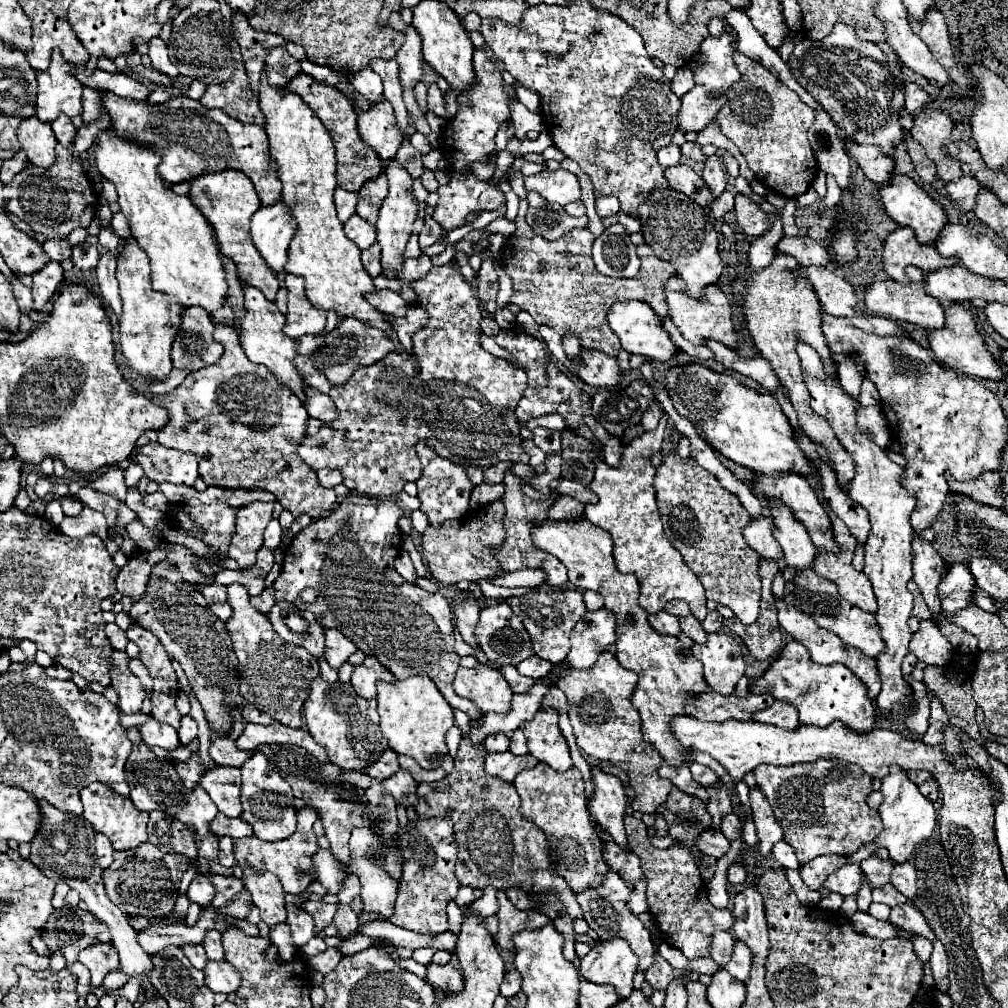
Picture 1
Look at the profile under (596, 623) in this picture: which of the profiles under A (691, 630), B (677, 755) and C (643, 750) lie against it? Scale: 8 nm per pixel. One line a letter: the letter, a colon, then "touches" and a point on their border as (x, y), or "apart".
A: apart
B: touches (615, 622)
C: touches (584, 669)

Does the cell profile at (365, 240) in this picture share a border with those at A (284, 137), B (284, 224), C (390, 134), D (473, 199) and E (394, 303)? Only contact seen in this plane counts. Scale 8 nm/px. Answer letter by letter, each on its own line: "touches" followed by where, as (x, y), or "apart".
A: touches (349, 238)
B: apart
C: apart
D: apart
E: apart

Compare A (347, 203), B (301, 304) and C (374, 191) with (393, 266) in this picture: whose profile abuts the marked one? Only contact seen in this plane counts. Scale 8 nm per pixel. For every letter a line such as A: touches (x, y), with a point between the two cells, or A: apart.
A: apart
B: apart
C: touches (385, 195)

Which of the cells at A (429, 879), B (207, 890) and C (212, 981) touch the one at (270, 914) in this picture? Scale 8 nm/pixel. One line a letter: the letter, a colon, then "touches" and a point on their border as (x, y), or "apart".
A: apart
B: apart
C: apart

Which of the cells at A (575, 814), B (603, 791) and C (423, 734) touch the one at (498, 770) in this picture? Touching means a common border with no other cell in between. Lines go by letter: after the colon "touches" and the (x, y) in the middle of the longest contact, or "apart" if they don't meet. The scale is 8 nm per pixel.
A: touches (524, 770)
B: apart
C: apart

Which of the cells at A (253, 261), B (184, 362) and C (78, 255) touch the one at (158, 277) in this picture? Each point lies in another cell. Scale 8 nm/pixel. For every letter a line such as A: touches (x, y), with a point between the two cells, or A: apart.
A: touches (208, 221)
B: touches (199, 306)
C: apart

